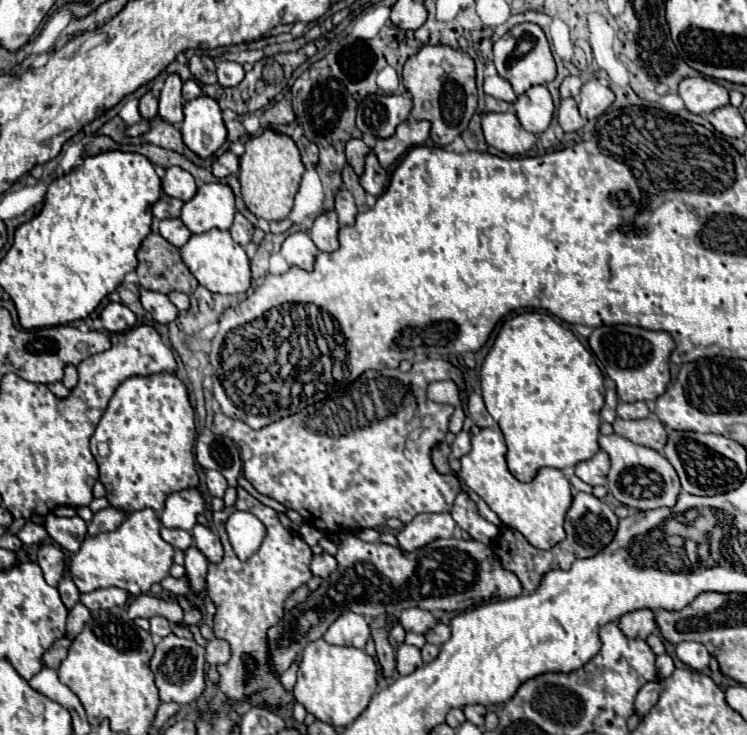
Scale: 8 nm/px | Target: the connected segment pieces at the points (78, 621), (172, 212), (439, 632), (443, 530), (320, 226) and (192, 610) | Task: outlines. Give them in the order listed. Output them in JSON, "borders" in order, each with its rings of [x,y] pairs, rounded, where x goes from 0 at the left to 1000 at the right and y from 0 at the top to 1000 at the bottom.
{"borders":[[[[103,820],[103,823],[92,831],[92,839],[90,839],[90,867],[92,867],[92,869],[100,869],[119,839],[122,839],[119,829],[116,829],[111,820]]],[[[216,265],[216,271],[205,279],[205,295],[210,295],[210,298],[240,295],[242,282],[245,282],[245,273],[240,273],[240,271],[234,271],[234,268]]],[[[585,845],[582,853],[577,853],[577,856],[569,861],[572,875],[580,875],[580,878],[593,878],[601,867],[604,867],[604,859],[601,859],[601,853],[598,853],[596,848],[590,848],[590,845]]],[[[566,698],[545,712],[534,728],[534,744],[542,750],[561,747],[585,731],[604,731],[606,706],[601,698]]],[[[438,287],[438,290],[430,290],[422,303],[419,303],[419,312],[414,314],[419,331],[424,333],[427,341],[448,341],[454,336],[451,331],[451,314],[454,314],[454,306],[451,306],[451,290],[448,287]]],[[[240,810],[237,818],[240,818],[242,829],[245,829],[245,845],[248,845],[248,850],[264,850],[272,842],[269,831],[258,823],[258,818],[250,810]]]]}

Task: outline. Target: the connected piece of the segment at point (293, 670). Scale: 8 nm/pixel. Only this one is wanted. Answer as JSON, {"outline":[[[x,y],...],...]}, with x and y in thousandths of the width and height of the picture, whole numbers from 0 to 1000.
{"outline":[[[400,894],[395,897],[395,902],[379,916],[379,937],[384,937],[387,943],[392,940],[395,935],[395,924],[398,924],[398,905],[400,905]]]}

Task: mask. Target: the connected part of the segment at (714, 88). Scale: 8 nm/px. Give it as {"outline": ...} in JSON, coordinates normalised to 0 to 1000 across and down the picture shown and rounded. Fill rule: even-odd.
{"outline":[[[920,105],[909,113],[909,129],[925,154],[952,154],[976,140],[976,127],[957,107]]]}

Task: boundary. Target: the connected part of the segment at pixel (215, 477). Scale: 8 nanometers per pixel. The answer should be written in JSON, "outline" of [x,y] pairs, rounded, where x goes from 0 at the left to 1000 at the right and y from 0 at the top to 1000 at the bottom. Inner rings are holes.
{"outline":[[[277,641],[277,663],[282,668],[285,676],[299,676],[301,665],[304,665],[304,654],[293,641]]]}

